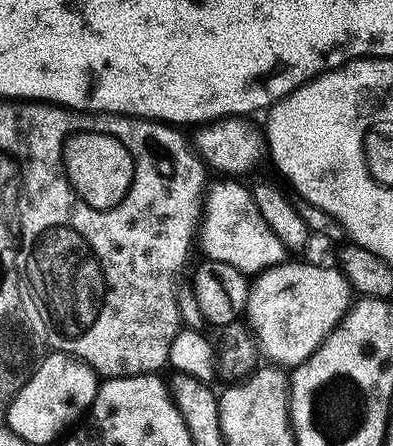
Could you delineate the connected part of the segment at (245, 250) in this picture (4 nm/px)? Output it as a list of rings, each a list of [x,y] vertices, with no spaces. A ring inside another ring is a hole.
[[[218,180],[207,190],[206,196],[204,192],[204,203],[200,208],[200,236],[201,232],[205,255],[211,260],[225,260],[228,266],[243,274],[269,267],[283,259],[282,243],[276,234],[272,234],[268,222],[264,222],[253,191],[234,180]]]

